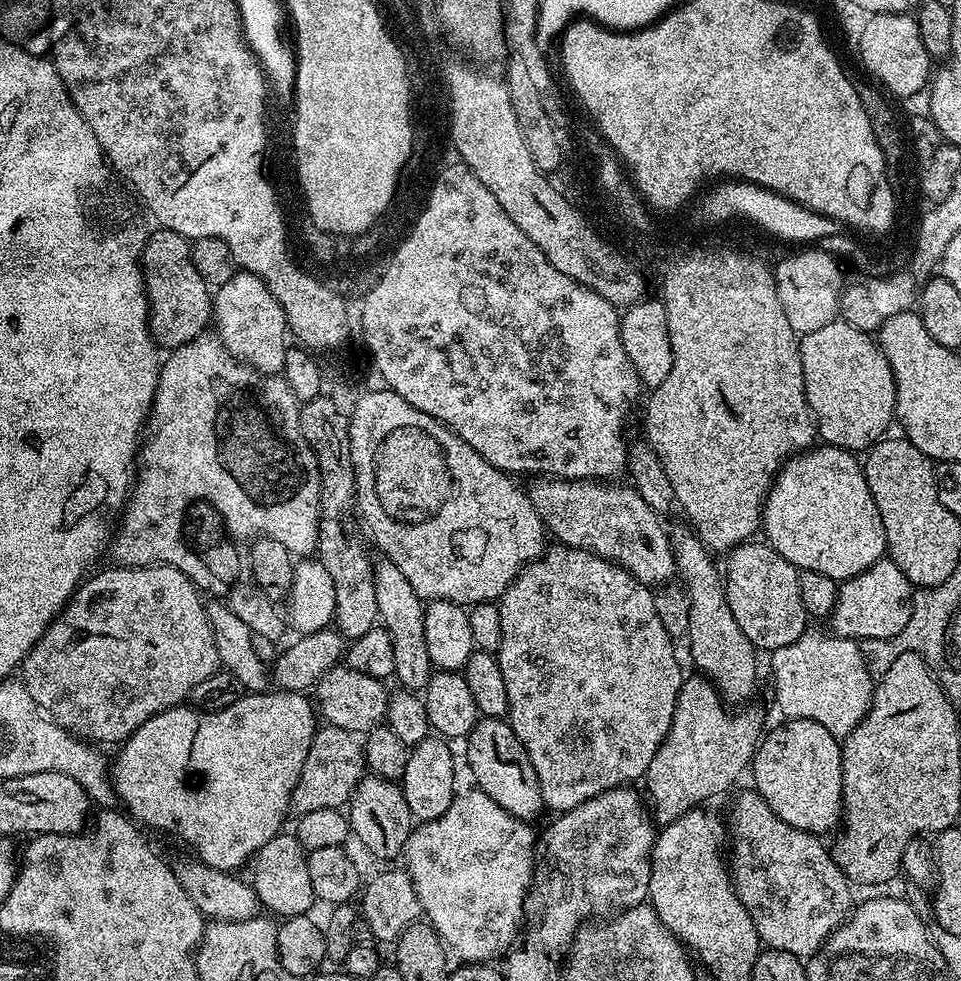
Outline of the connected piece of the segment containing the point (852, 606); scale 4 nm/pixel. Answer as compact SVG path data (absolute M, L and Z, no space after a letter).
M882 558L862 574L851 576L838 587L838 598L830 617L831 631L837 637L863 642L865 640L892 639L901 633L910 621L914 603L914 586L901 577L891 558Z

